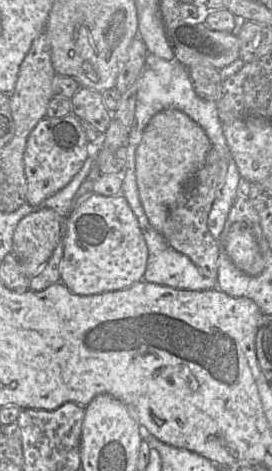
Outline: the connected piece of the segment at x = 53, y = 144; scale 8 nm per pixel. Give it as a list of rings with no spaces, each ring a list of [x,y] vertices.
[[[72,113],[63,117],[41,119],[30,133],[24,153],[27,203],[39,205],[64,188],[81,170],[88,158],[88,143],[79,118]]]

